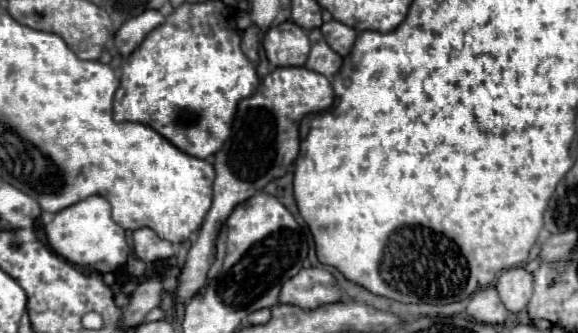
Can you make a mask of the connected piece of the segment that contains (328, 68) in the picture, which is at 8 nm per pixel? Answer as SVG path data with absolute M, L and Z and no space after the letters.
M319 28L309 32L309 40L311 40L311 52L309 52L305 68L311 68L311 70L331 78L341 66L341 56L329 48L329 44L325 42Z

